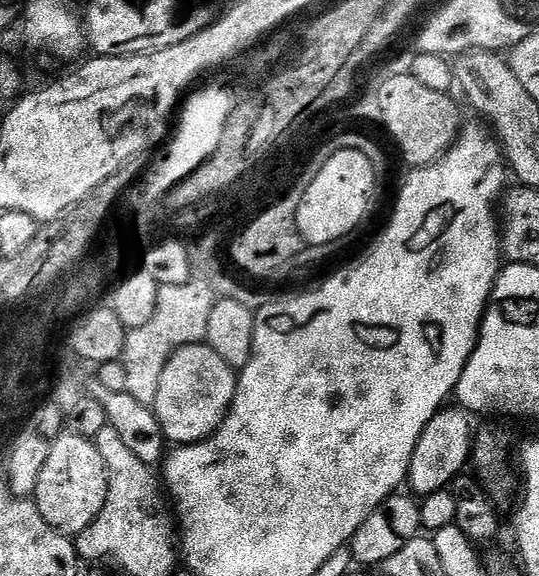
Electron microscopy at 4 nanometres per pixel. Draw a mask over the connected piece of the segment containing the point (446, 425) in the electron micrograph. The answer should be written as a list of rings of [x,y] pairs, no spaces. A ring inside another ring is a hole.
[[[447,406],[430,416],[428,425],[416,445],[416,453],[412,453],[408,487],[415,496],[427,497],[438,491],[445,491],[458,476],[467,469],[472,459],[476,427],[470,424],[471,416],[457,406]]]

